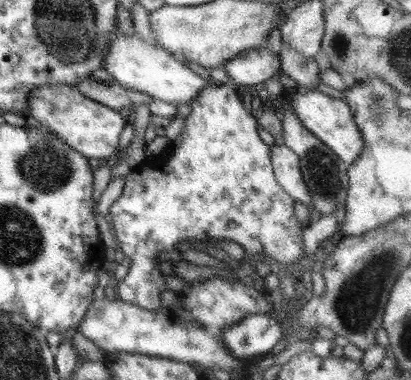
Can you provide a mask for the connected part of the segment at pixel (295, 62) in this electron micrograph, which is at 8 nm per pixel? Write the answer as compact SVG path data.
M282 44L280 52L281 70L298 83L298 90L318 90L320 69L315 59L304 58L294 50Z

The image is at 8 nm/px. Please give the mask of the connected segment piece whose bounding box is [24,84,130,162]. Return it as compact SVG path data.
M58 84L42 86L32 90L28 96L28 107L24 112L33 122L39 122L52 129L62 142L93 162L106 162L110 156L119 152L122 129L130 122L119 111L80 94L77 85Z

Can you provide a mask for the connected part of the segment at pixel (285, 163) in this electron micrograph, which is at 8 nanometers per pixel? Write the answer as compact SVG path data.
M273 144L271 150L271 164L278 185L284 189L294 201L299 201L310 210L313 198L302 177L299 157L290 148Z

